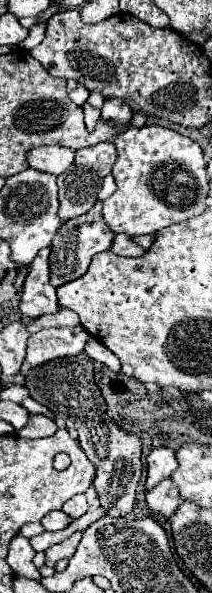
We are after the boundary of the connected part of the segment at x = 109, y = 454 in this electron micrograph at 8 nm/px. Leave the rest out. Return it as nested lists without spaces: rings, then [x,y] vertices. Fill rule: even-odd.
[[[83,355],[55,359],[28,370],[24,386],[36,402],[50,408],[58,420],[64,420],[66,428],[74,428],[78,432],[78,442],[82,450],[96,466],[94,488],[100,496],[102,506],[116,508],[116,514],[122,516],[132,512],[136,500],[136,486],[142,474],[142,440],[138,434],[118,428],[116,422],[106,414],[106,402],[98,386],[94,384],[92,362]],[[54,363],[59,364],[59,370],[54,370]]]

